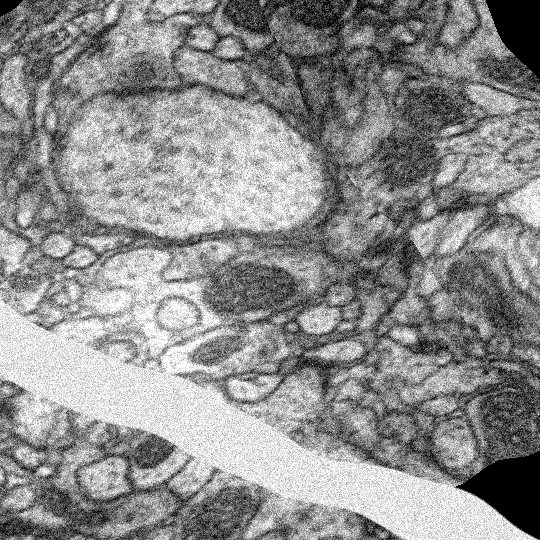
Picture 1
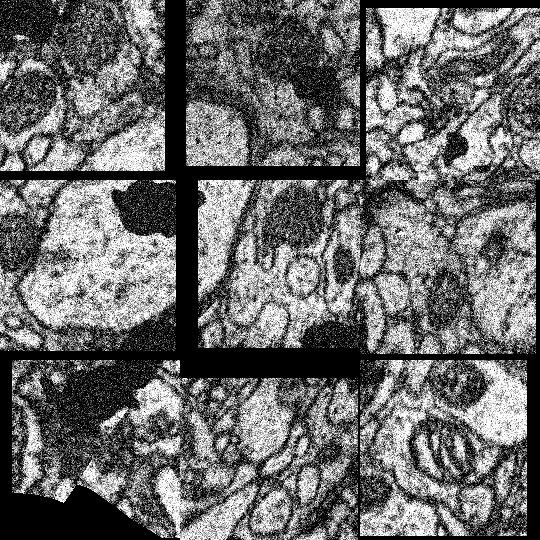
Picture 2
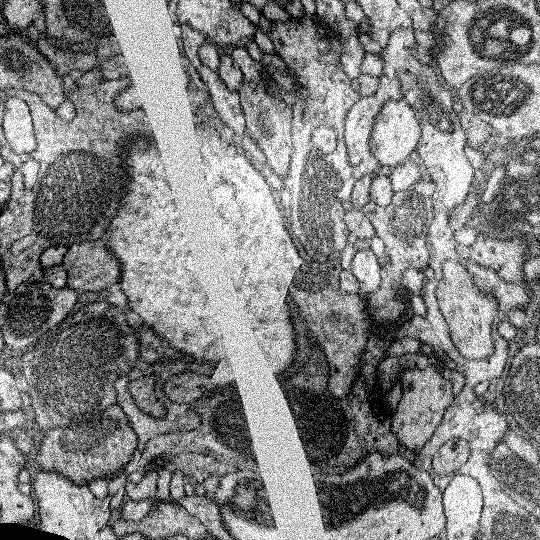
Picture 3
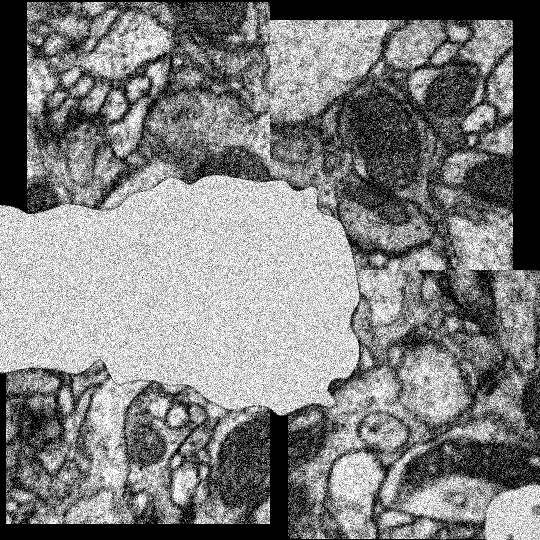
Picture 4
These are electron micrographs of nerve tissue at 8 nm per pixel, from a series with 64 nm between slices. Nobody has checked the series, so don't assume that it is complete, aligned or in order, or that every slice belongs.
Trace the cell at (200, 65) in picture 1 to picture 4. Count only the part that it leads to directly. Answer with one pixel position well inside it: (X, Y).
(414, 39)

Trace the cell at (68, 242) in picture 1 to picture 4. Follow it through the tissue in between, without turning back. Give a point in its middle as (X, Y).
(138, 85)

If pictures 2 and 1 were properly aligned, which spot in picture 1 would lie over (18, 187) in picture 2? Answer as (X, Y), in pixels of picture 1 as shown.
(185, 47)

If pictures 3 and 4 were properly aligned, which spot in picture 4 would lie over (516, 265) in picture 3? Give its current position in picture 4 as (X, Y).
(48, 498)

